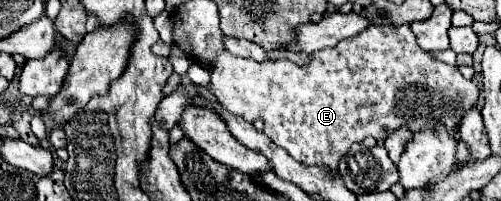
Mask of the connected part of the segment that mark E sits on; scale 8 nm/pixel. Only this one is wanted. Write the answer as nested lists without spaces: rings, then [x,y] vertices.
[[[407,24],[403,26],[369,26],[369,30],[363,30],[357,38],[353,40],[347,40],[347,42],[339,42],[339,46],[331,48],[331,50],[319,50],[311,56],[311,62],[307,66],[297,66],[289,60],[269,60],[269,62],[255,62],[255,60],[249,60],[249,58],[237,58],[233,54],[229,54],[227,50],[222,50],[217,54],[217,62],[215,62],[215,68],[213,68],[213,74],[211,74],[211,90],[213,94],[217,94],[217,100],[231,112],[231,114],[239,114],[243,116],[245,120],[253,122],[255,118],[263,118],[265,120],[265,126],[263,126],[263,132],[281,148],[285,148],[293,158],[297,158],[301,164],[323,164],[323,166],[329,166],[331,170],[337,170],[337,162],[341,156],[345,156],[345,152],[351,148],[351,144],[355,142],[361,142],[365,136],[373,136],[375,140],[385,140],[387,134],[399,130],[401,126],[407,126],[413,134],[417,134],[423,124],[427,126],[427,122],[433,122],[433,124],[443,124],[447,134],[457,138],[457,128],[459,128],[459,122],[463,118],[463,114],[471,108],[477,106],[477,100],[479,100],[479,88],[473,80],[467,80],[461,76],[461,72],[457,70],[457,66],[449,66],[449,64],[443,64],[439,60],[435,60],[433,56],[429,56],[425,50],[419,48],[417,40],[415,40],[415,34],[411,32],[411,28]]]

